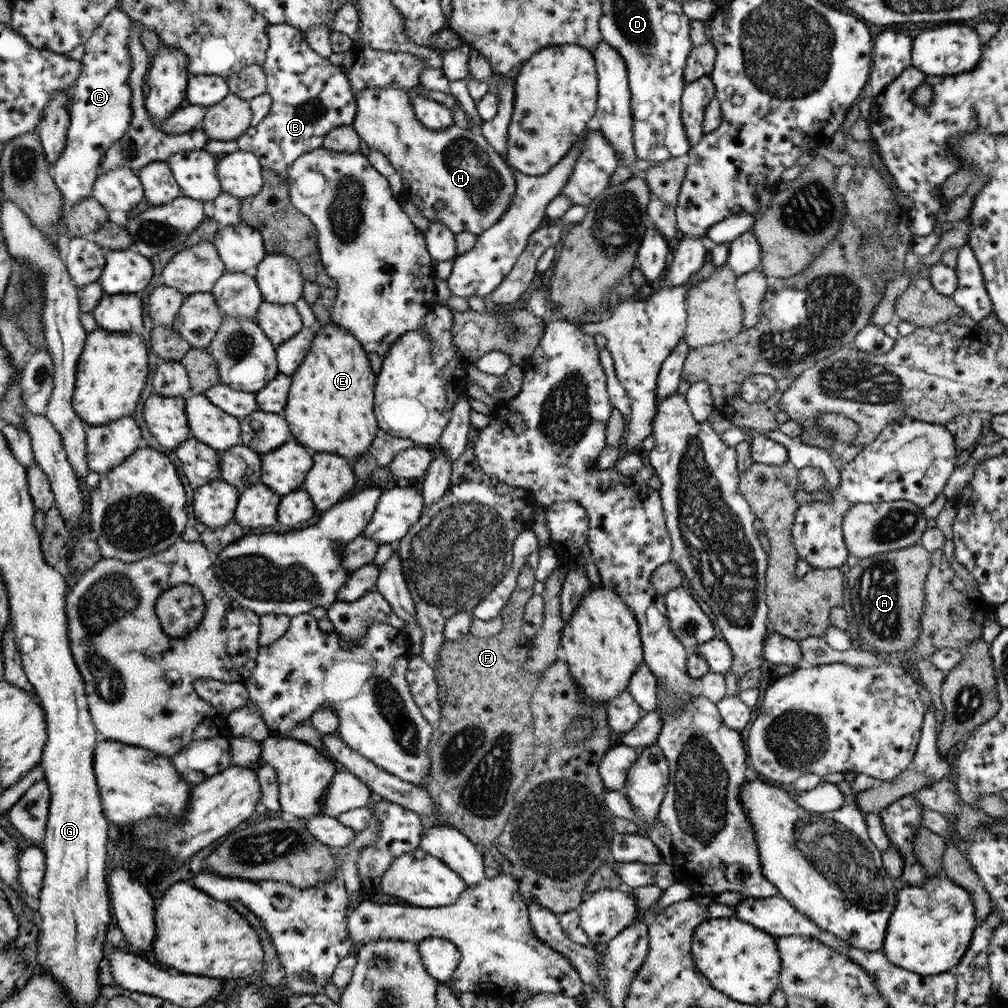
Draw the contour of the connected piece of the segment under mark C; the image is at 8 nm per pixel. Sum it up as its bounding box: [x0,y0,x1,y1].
[52,9,134,214]

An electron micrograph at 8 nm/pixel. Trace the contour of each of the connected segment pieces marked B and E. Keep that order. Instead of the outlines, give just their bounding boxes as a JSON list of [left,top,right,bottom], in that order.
[[236,24,357,174],[282,323,378,460]]

